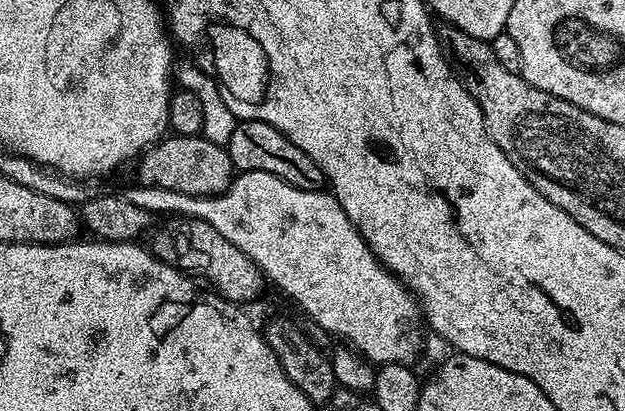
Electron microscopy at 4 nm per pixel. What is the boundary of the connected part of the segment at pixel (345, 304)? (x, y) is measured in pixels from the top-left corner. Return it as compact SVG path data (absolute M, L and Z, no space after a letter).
M242 170L234 177L234 180L222 194L212 194L210 198L196 198L195 196L187 196L183 192L171 192L167 188L159 188L158 186L143 186L134 184L129 191L124 191L124 197L136 207L149 211L153 216L184 216L186 218L198 218L207 224L211 224L211 228L215 228L215 232L219 232L219 236L223 236L223 240L227 240L231 244L235 244L235 248L239 248L239 252L245 255L261 269L261 273L265 275L270 283L273 282L290 298L291 301L297 302L297 306L310 318L311 321L317 322L317 326L321 330L326 330L329 334L334 334L346 347L350 347L357 351L358 354L370 364L376 364L378 367L385 366L389 363L412 363L412 358L419 354L419 338L417 342L417 334L413 329L417 326L417 318L419 322L419 302L413 297L413 293L405 287L405 283L401 279L394 276L384 264L371 252L371 248L363 240L363 236L355 228L355 224L351 224L351 220L347 216L347 212L343 212L343 208L339 204L339 200L334 198L332 193L325 190L304 190L303 188L295 188L291 184L287 184L283 180L279 180L279 176L271 176L271 172L263 172L262 170Z

